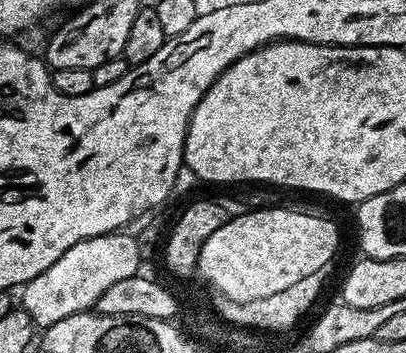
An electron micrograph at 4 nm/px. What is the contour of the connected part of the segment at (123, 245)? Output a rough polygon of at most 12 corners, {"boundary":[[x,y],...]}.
{"boundary":[[130,232],[72,244],[21,287],[45,328],[87,313],[108,284],[139,273]]}

